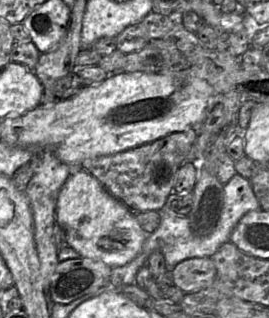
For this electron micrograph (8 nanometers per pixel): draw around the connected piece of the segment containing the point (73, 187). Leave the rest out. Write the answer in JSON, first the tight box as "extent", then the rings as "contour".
{"extent":[55,169,149,268],"contour":[[[82,169],[71,173],[61,188],[55,222],[64,232],[67,246],[76,250],[81,257],[102,261],[112,268],[132,261],[141,252],[149,235],[138,223],[134,211]]]}

